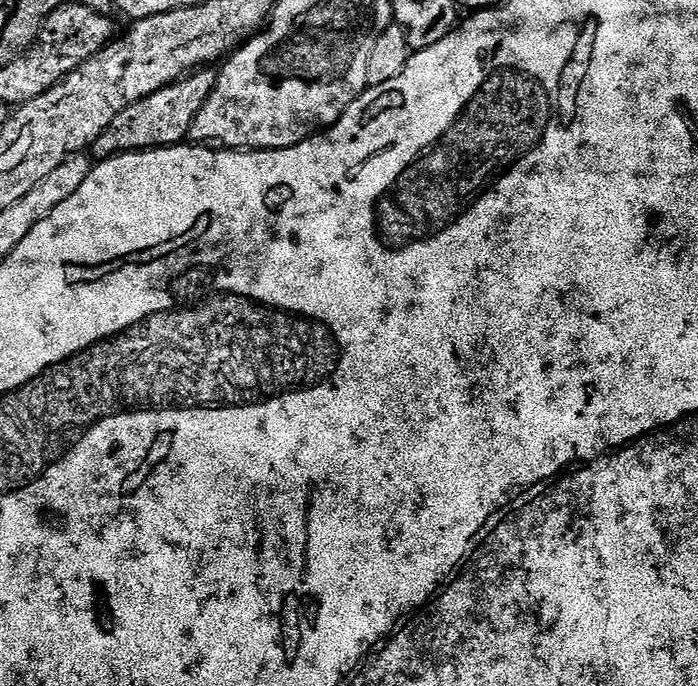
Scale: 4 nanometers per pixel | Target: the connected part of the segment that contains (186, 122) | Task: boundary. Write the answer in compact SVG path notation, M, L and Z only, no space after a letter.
M205 66L176 81L146 98L134 106L122 110L114 122L96 139L95 149L99 157L119 156L122 152L142 152L149 148L171 148L174 144L183 144L189 139L194 118L216 89L217 73Z

